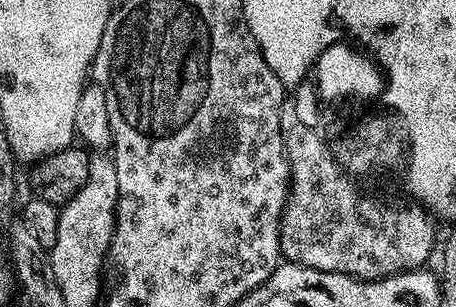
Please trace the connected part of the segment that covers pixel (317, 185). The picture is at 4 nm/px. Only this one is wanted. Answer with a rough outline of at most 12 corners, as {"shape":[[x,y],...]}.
{"shape":[[285,101],[287,262],[351,279],[418,271],[415,208],[358,197]]}

